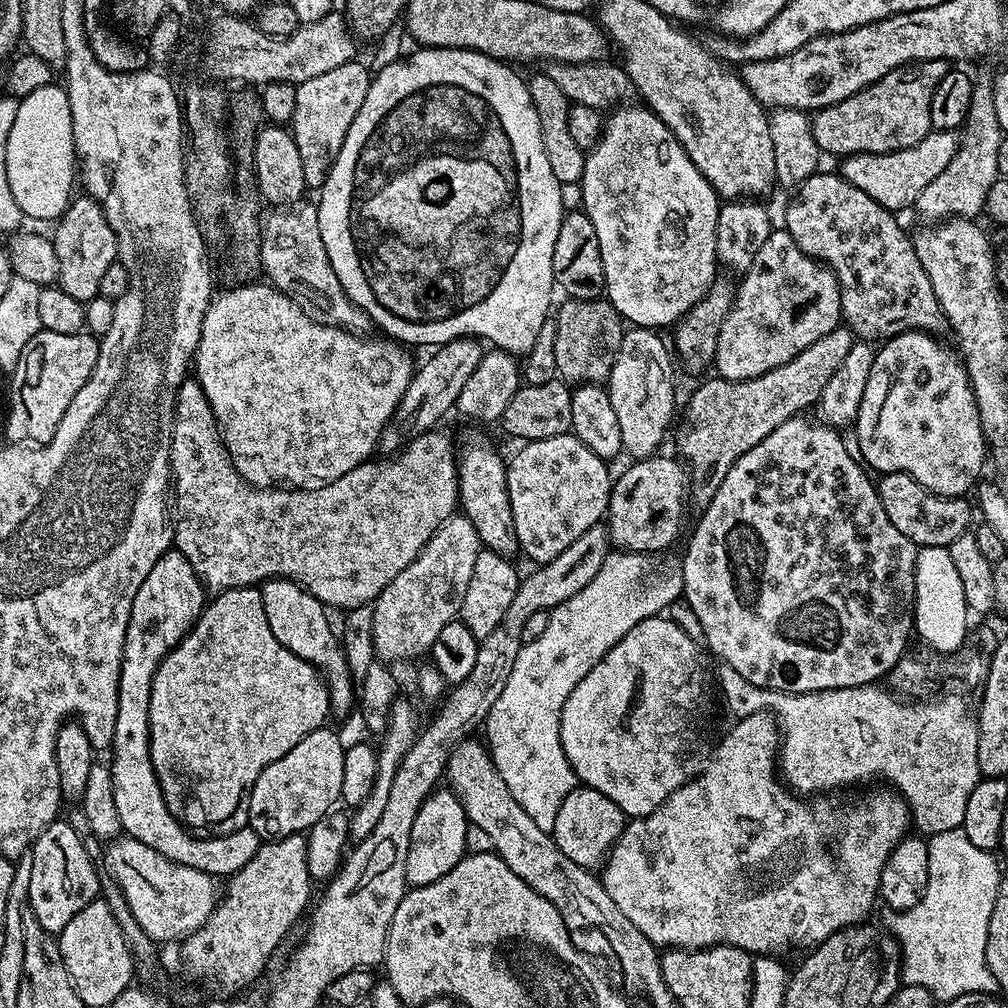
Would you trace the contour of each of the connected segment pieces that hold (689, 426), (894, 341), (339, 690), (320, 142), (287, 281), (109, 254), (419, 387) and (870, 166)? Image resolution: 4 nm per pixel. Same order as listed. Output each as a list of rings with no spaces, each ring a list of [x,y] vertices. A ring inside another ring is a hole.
[[[838,326],[834,330],[830,330],[830,334],[818,338],[818,342],[806,346],[806,350],[802,350],[802,354],[798,354],[790,362],[786,362],[758,378],[749,380],[711,378],[712,380],[698,385],[693,390],[692,397],[689,398],[688,405],[684,408],[685,420],[684,425],[680,428],[678,456],[686,465],[690,481],[690,500],[693,505],[697,504],[697,509],[703,510],[708,507],[714,494],[718,494],[718,486],[722,486],[726,474],[730,474],[730,466],[734,466],[734,462],[738,462],[738,458],[742,458],[742,454],[746,454],[746,450],[758,446],[758,442],[762,442],[762,438],[766,438],[766,434],[778,430],[778,426],[782,426],[782,422],[786,422],[791,416],[803,413],[811,404],[813,407],[819,401],[830,374],[834,374],[834,370],[838,370],[838,366],[842,366],[842,358],[846,358],[846,354],[850,354],[853,343],[854,337],[850,329],[846,326]]]
[[[903,332],[879,345],[858,406],[856,444],[861,458],[876,474],[901,472],[939,496],[964,496],[981,479],[984,464],[986,468],[984,431],[963,359],[936,340],[935,335],[926,332]]]
[[[289,583],[287,588],[288,608],[292,611],[291,650],[298,658],[313,664],[316,671],[324,677],[324,682],[328,686],[328,707],[331,715],[343,718],[353,710],[357,703],[358,688],[353,681],[350,667],[347,666],[341,637],[337,629],[332,629],[332,624],[328,621],[329,609],[318,598],[309,596],[308,591],[300,585]]]
[[[356,60],[337,66],[334,70],[326,70],[326,74],[318,74],[318,78],[310,78],[310,82],[296,85],[296,101],[294,102],[294,118],[290,131],[294,142],[298,142],[298,154],[302,158],[302,170],[306,174],[308,188],[318,190],[326,182],[334,162],[338,158],[338,150],[342,150],[342,142],[346,142],[346,130],[350,130],[350,122],[362,110],[362,102],[366,102],[366,94],[372,85],[372,76],[364,64]]]
[[[300,202],[295,206],[284,206],[262,224],[260,238],[260,263],[262,272],[273,288],[291,293],[292,284],[314,292],[318,298],[323,319],[337,328],[348,332],[366,334],[373,329],[373,322],[346,294],[342,282],[338,282],[338,274],[334,274],[334,266],[330,266],[330,254],[326,254],[326,242],[322,242],[322,230],[318,226],[316,204]]]
[[[80,194],[69,203],[63,216],[55,221],[54,228],[56,233],[51,233],[50,239],[54,254],[58,254],[58,287],[73,298],[85,302],[93,300],[100,295],[106,270],[110,270],[110,266],[118,260],[116,235],[110,228],[110,222],[106,222],[106,214],[98,201],[87,194]]]
[[[459,336],[457,340],[439,345],[433,351],[436,353],[421,368],[419,365],[413,371],[410,386],[406,386],[406,394],[402,394],[402,402],[382,430],[379,451],[381,453],[384,451],[384,454],[395,454],[422,433],[433,431],[439,425],[436,423],[448,411],[451,413],[455,409],[458,394],[462,394],[462,386],[466,386],[470,374],[474,374],[485,351],[485,345],[471,336]]]
[[[930,130],[922,138],[922,142],[914,142],[914,146],[883,152],[882,154],[870,154],[859,152],[853,156],[845,156],[839,161],[839,175],[850,181],[862,194],[870,194],[874,202],[878,202],[889,212],[899,213],[899,208],[911,209],[922,190],[929,186],[934,178],[941,174],[950,160],[954,158],[959,148],[960,136],[956,132],[938,132]]]

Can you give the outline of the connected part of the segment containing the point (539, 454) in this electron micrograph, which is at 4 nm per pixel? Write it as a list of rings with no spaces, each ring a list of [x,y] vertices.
[[[565,434],[527,441],[506,467],[510,510],[520,552],[536,560],[532,562],[537,565],[558,558],[570,542],[605,519],[613,473],[608,473],[609,465],[576,436]]]

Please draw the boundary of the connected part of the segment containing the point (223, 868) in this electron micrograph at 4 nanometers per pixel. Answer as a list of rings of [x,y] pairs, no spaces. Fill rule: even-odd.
[[[175,550],[162,554],[162,558],[154,562],[154,570],[146,574],[146,582],[138,586],[122,650],[122,670],[118,678],[118,719],[114,722],[110,767],[114,782],[114,806],[118,806],[120,827],[127,835],[182,866],[192,866],[213,878],[227,878],[250,862],[258,847],[256,833],[241,830],[212,834],[205,838],[185,828],[174,818],[174,814],[170,814],[162,798],[148,741],[152,679],[168,651],[176,647],[178,641],[195,626],[205,603],[204,585],[194,574],[190,562],[186,562],[183,554]]]

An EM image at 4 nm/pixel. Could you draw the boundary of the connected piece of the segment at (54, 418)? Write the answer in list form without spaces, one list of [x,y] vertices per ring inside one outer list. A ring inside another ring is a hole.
[[[41,330],[26,342],[26,350],[12,376],[12,397],[8,400],[8,436],[12,442],[31,442],[39,446],[58,430],[74,394],[92,376],[98,362],[100,340],[87,331],[54,334]]]

